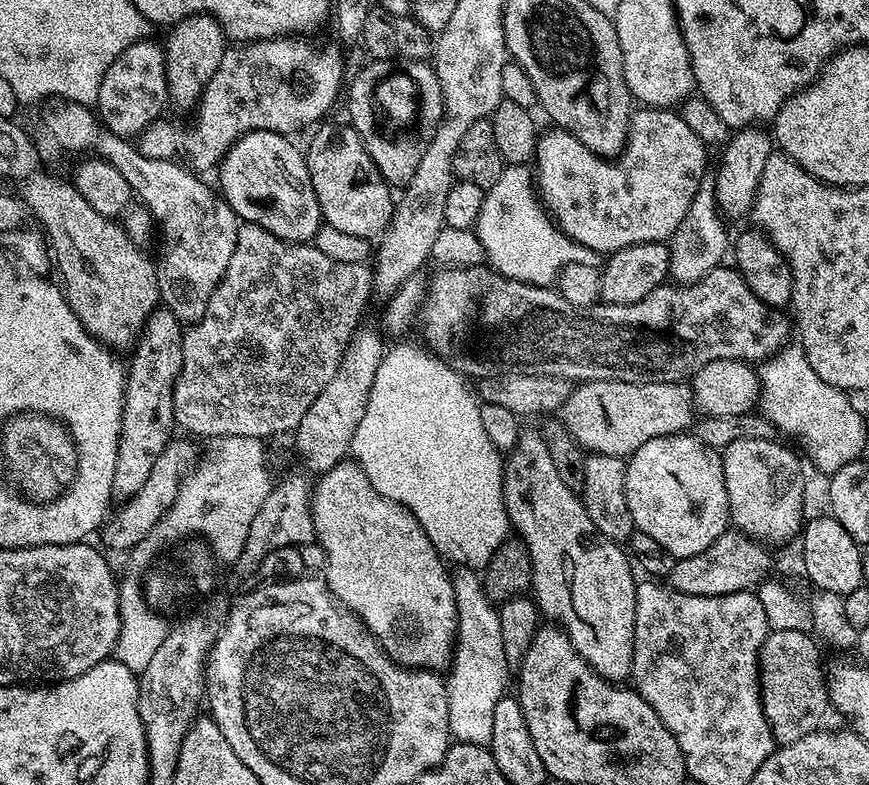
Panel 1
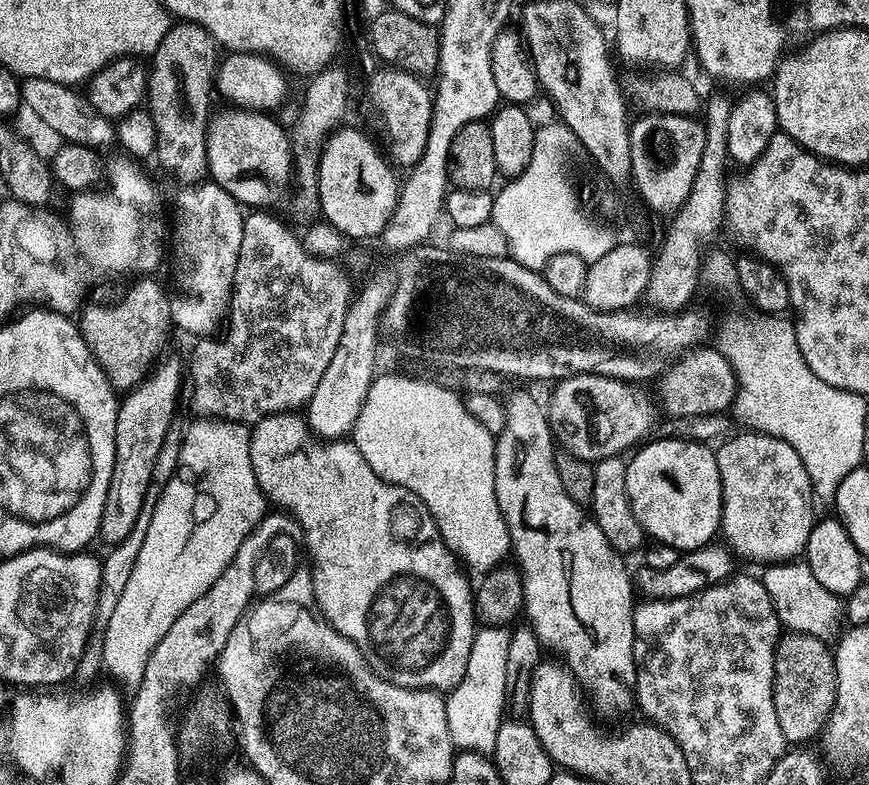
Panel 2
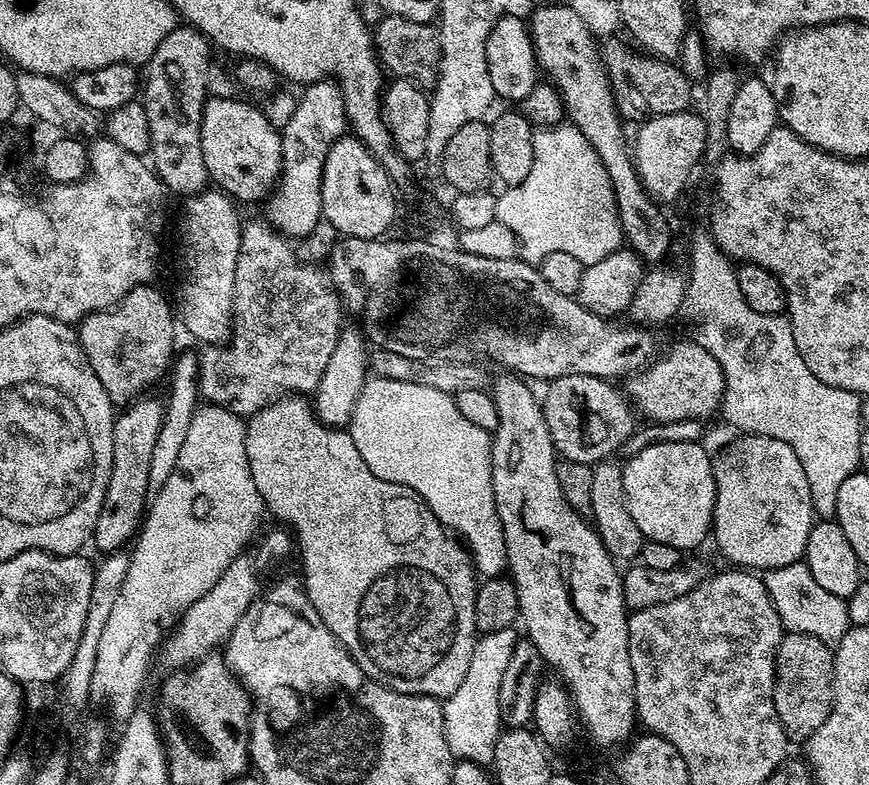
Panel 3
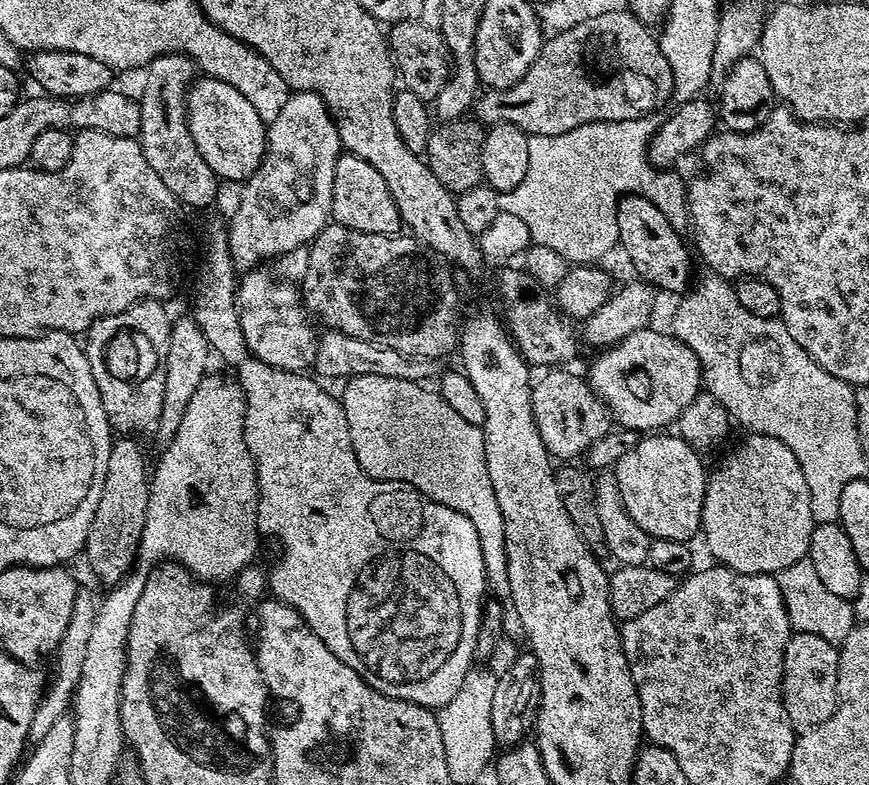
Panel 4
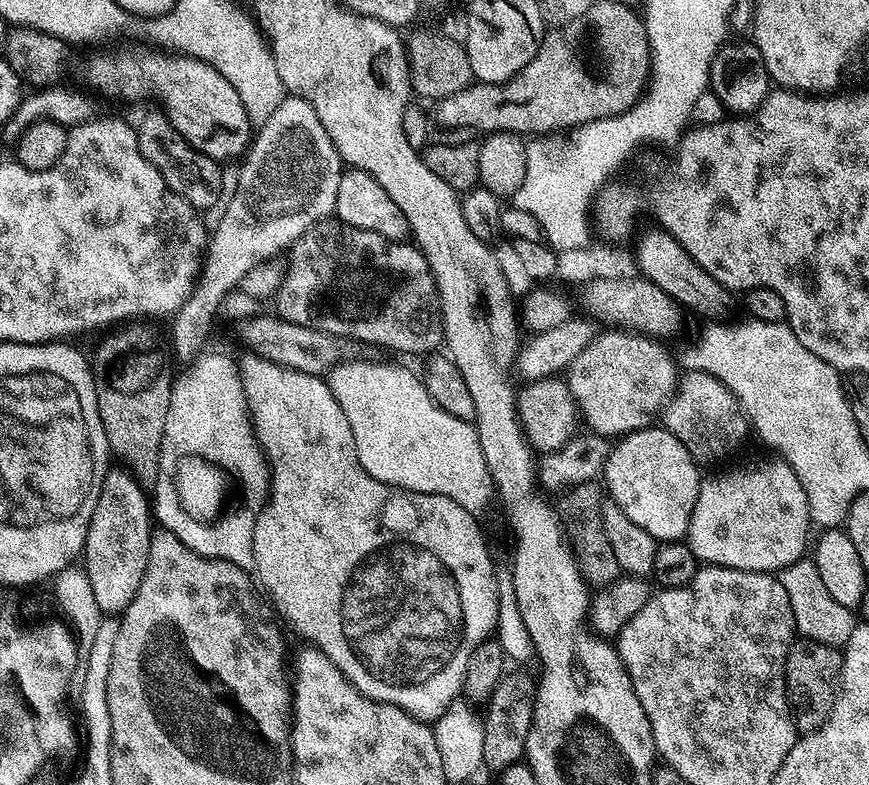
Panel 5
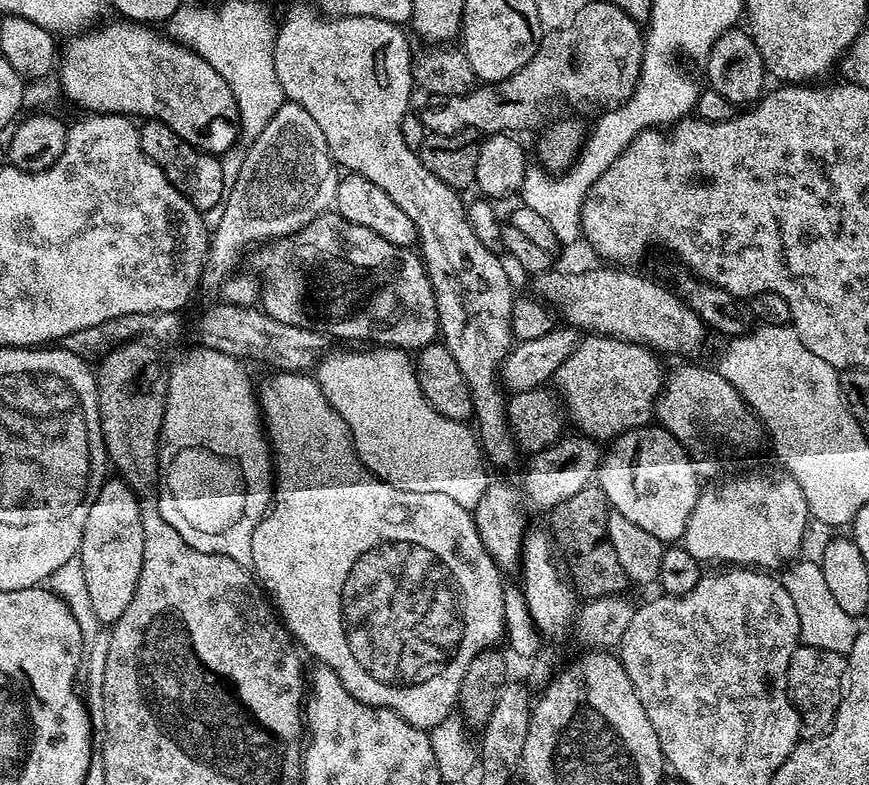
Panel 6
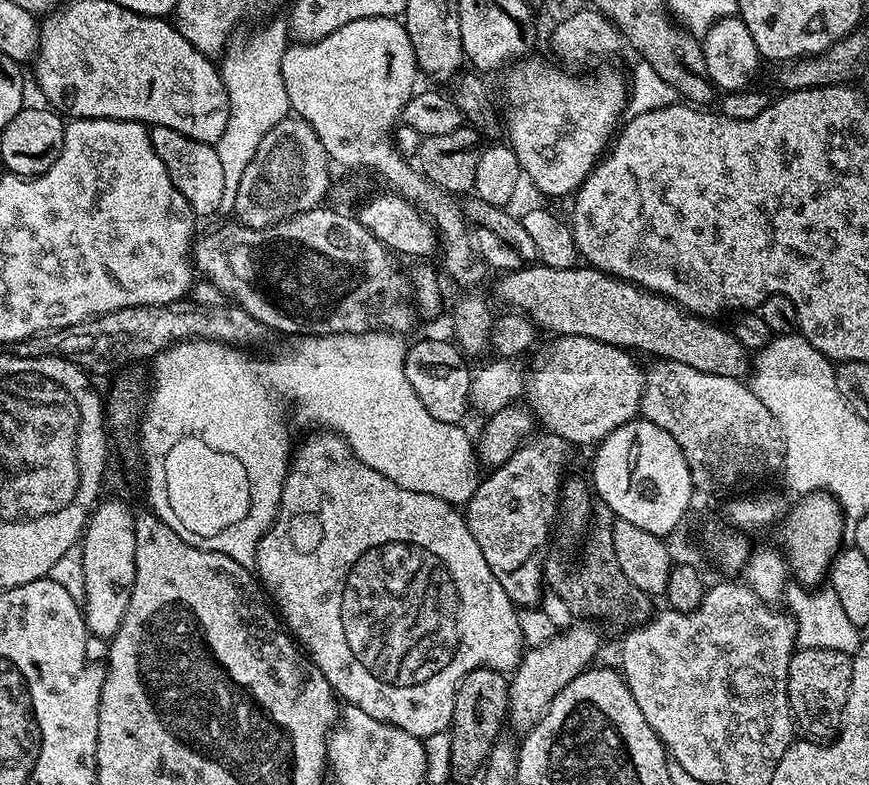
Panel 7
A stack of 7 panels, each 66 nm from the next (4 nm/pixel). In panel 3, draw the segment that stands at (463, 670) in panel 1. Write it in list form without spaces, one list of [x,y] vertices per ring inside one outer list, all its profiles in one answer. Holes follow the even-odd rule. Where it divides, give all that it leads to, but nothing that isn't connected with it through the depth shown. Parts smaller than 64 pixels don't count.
[[[511,627],[483,633],[472,647],[470,670],[466,670],[462,686],[458,686],[458,690],[454,690],[454,694],[450,694],[443,701],[444,737],[457,761],[481,766],[492,763],[494,746],[498,746],[498,738],[502,731],[498,686],[502,686],[502,673],[506,671],[506,665],[510,662],[510,654],[514,654],[514,646],[518,639],[516,631],[515,627]]]

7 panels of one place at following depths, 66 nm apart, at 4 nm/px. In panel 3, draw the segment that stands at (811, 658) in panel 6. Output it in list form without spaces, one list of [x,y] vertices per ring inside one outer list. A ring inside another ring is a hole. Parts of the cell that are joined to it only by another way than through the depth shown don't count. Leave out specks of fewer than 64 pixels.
[[[788,632],[782,639],[776,651],[776,685],[774,686],[774,706],[778,718],[782,722],[785,732],[793,741],[807,741],[810,734],[814,734],[814,730],[818,730],[818,726],[822,726],[822,722],[826,722],[826,718],[832,709],[832,691],[834,690],[834,652],[829,645],[824,644],[818,638],[814,638],[810,634],[802,634],[801,632]]]

